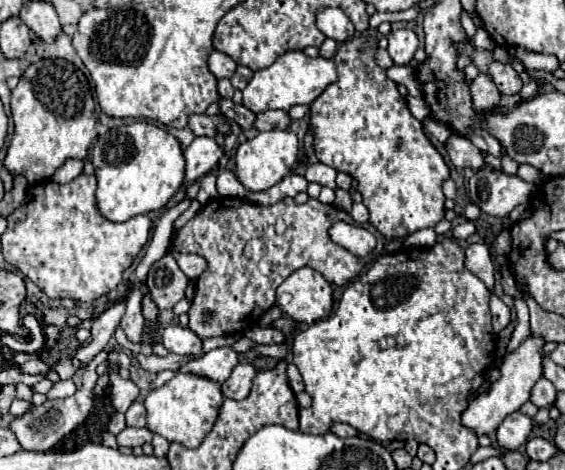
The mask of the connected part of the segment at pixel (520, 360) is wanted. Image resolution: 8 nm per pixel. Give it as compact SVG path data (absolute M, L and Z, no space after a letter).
M529 335L515 351L507 353L501 365L501 377L489 387L489 391L473 399L473 403L469 405L469 411L465 411L463 415L463 423L467 427L473 427L477 435L493 433L507 415L519 411L521 405L529 401L533 385L543 377L543 357L545 357L543 347L545 347L545 339L541 335Z

